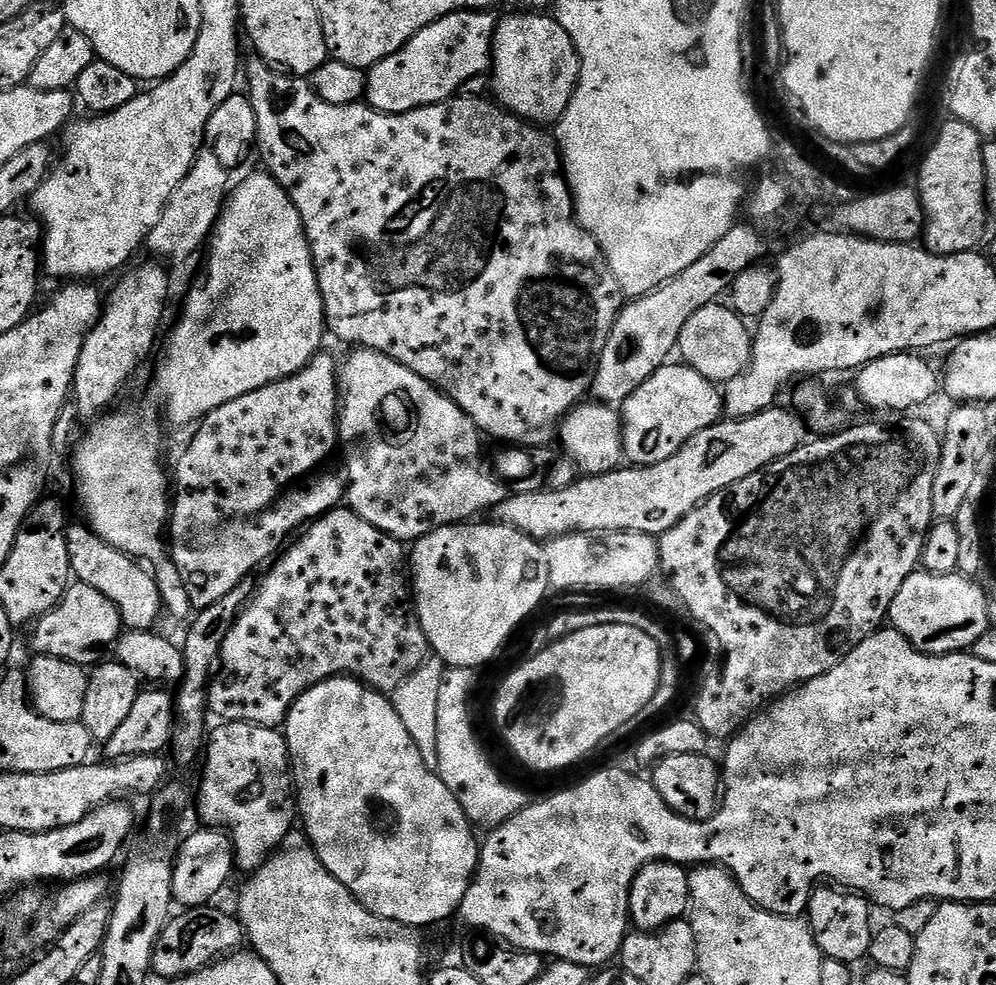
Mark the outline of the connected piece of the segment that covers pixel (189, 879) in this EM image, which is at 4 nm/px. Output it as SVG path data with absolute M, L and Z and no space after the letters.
M201 827L201 832L192 832L179 845L172 865L172 898L185 909L208 906L228 884L234 873L234 840L227 831Z

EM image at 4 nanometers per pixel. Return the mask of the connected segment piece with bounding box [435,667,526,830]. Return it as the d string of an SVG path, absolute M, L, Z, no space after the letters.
M449 667L444 673L442 694L438 694L438 762L435 771L440 780L458 798L462 810L473 825L491 830L505 824L510 817L526 806L524 792L507 784L500 772L488 761L476 732L472 729L472 712L468 703L472 700L472 687L476 684L477 669Z

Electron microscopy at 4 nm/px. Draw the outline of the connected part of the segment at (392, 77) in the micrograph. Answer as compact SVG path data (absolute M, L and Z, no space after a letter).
M488 10L455 12L426 26L402 50L367 69L367 103L377 112L402 114L451 100L470 78L483 76L492 67L492 39L498 21L492 15Z

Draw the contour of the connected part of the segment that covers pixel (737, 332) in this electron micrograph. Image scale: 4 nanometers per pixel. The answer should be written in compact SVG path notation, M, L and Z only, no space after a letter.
M717 302L699 308L690 318L690 322L682 326L678 345L679 355L684 355L681 356L683 363L698 370L698 374L702 374L707 380L717 382L730 381L736 376L741 376L748 369L748 365L752 363L754 339L744 317L733 312L731 307L724 305L723 308L722 305L723 303Z

